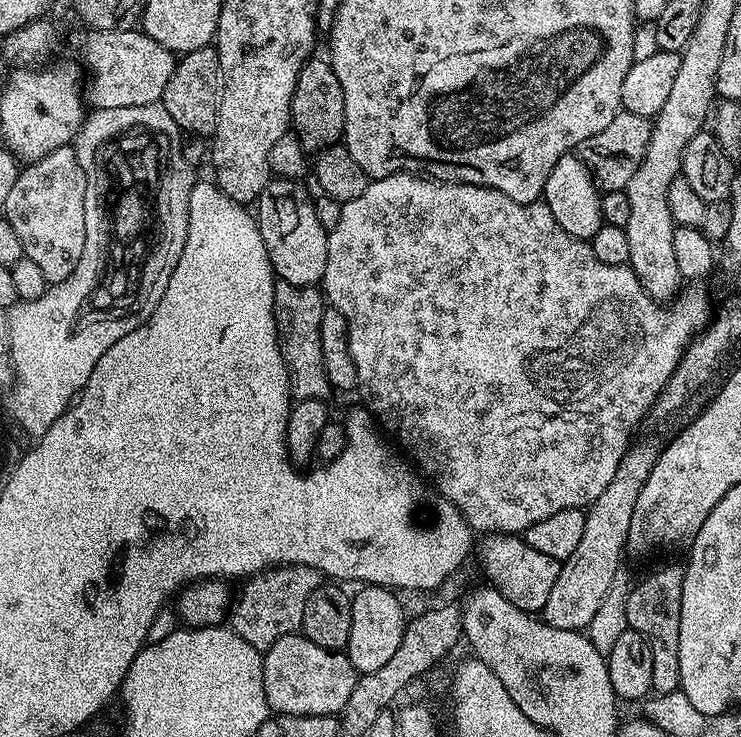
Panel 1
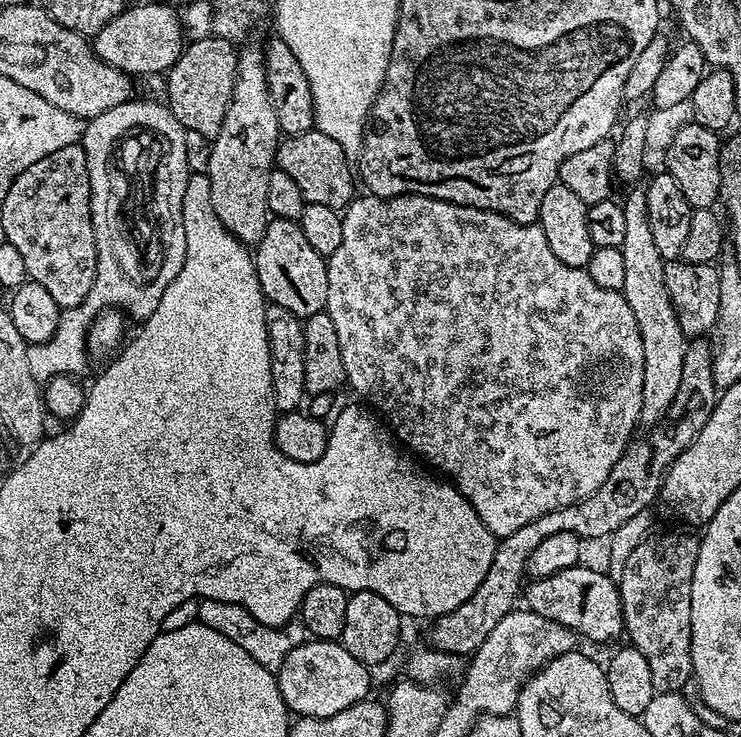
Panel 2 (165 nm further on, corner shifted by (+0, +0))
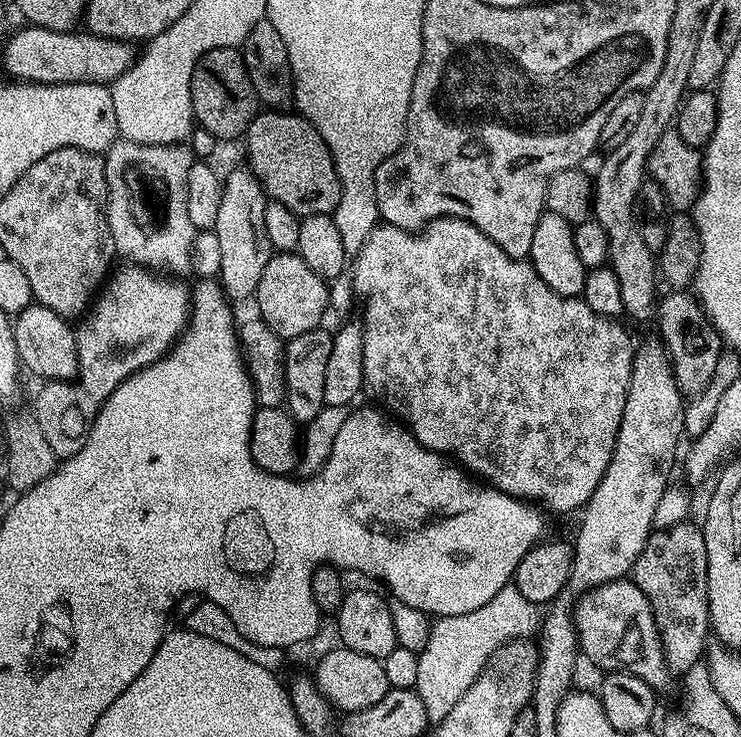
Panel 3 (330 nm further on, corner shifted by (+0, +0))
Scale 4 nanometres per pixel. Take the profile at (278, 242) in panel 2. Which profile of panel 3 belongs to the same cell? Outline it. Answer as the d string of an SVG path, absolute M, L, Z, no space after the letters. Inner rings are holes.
M295 251L273 254L270 262L266 262L266 270L262 270L262 278L256 287L254 303L266 326L274 330L280 339L287 342L298 338L298 334L306 334L310 330L321 327L324 312L329 311L328 284Z

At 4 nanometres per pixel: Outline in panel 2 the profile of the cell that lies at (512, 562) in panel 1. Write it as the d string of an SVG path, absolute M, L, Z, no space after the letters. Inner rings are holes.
M584 567L558 570L558 574L533 579L532 585L529 583L522 592L523 599L528 599L527 611L550 622L558 622L583 639L585 636L586 639L597 640L600 644L607 640L616 640L624 632L624 611L617 581L607 571L595 572L592 568Z

